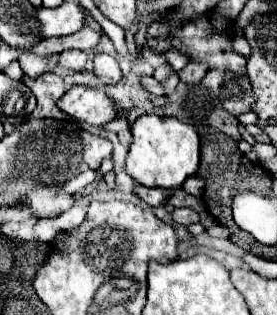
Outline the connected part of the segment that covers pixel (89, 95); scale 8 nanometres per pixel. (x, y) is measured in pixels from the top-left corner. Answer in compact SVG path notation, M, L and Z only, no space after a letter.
M75 85L71 87L59 101L57 107L71 115L77 121L85 121L89 125L105 125L111 119L115 119L117 111L105 91L95 89L95 87L83 87Z

